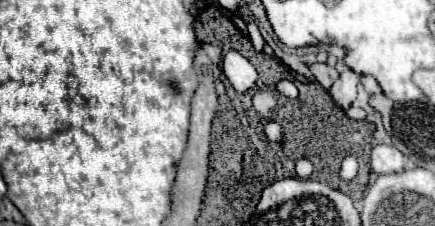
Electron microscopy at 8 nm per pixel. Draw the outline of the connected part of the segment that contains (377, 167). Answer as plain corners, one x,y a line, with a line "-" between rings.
376,145
372,147
370,165
372,165
372,171
378,175
400,173
404,169
404,155
392,145

